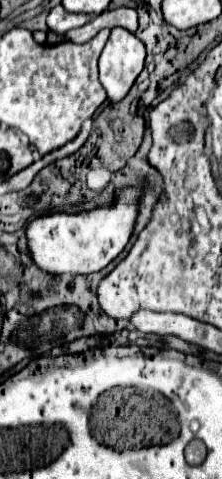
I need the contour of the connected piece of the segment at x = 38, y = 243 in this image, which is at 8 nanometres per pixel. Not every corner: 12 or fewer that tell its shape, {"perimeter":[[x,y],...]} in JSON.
{"perimeter":[[143,189],[111,207],[51,213],[27,229],[49,273],[87,275],[129,243]]}

